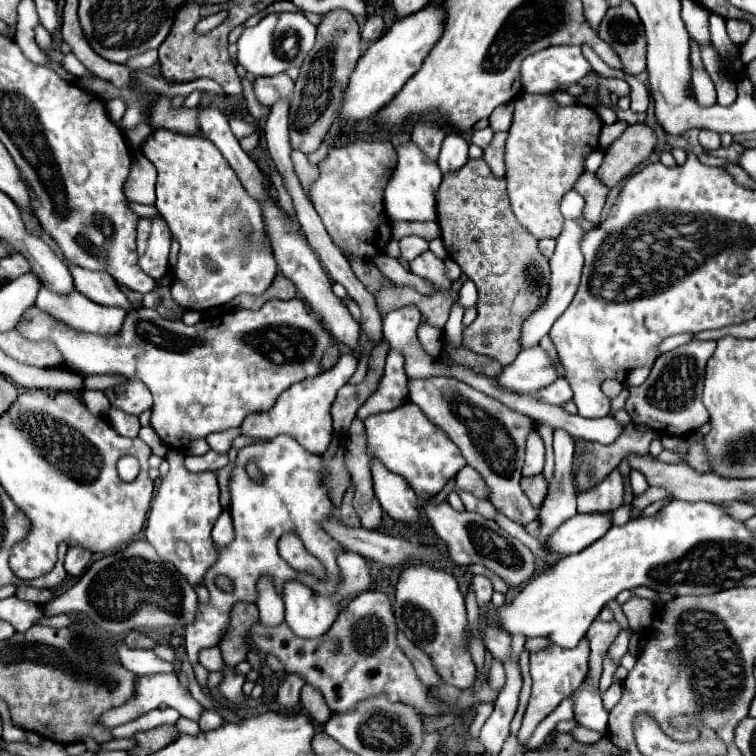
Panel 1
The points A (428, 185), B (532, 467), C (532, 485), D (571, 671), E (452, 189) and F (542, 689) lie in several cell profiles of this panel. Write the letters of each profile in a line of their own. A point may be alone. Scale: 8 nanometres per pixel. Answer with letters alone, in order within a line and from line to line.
A
B
C
D F
E

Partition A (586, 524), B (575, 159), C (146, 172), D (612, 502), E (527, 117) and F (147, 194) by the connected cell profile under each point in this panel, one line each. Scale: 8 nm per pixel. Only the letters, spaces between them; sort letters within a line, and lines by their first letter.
A
B E
C F
D

